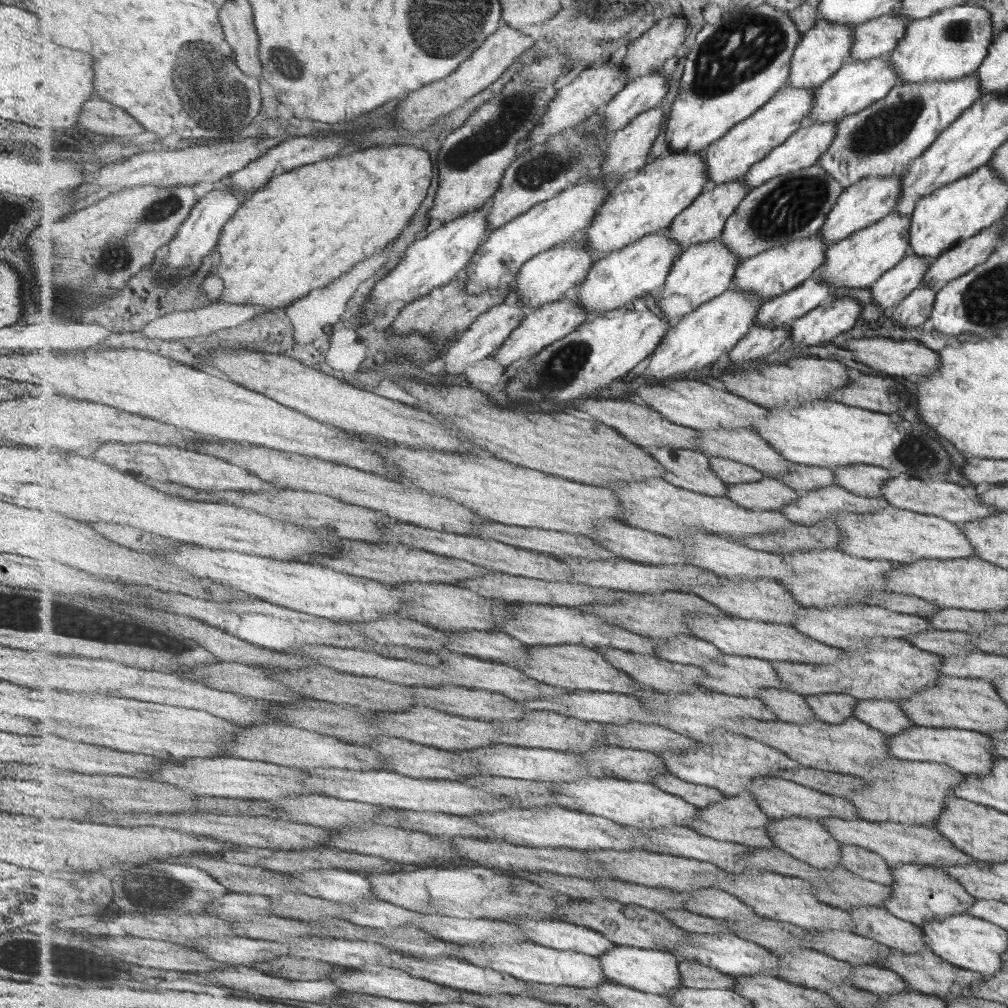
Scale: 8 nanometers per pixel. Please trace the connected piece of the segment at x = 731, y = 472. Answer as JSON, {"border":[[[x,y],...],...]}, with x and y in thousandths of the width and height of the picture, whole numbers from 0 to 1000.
{"border":[[[705,453],[703,460],[705,460],[705,468],[722,481],[751,479],[759,474],[756,467],[729,456],[717,453]]]}

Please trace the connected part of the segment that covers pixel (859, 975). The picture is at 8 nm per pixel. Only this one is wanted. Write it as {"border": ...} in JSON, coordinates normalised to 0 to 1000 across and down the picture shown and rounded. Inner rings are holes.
{"border":[[[846,956],[845,978],[870,988],[880,988],[902,983],[901,976],[888,964],[876,958]]]}

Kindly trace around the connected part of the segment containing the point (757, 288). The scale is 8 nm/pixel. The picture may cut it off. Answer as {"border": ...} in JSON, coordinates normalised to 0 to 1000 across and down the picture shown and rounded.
{"border":[[[813,232],[803,236],[789,238],[777,245],[760,246],[759,251],[755,251],[747,256],[738,257],[730,266],[729,279],[727,285],[750,292],[754,298],[763,299],[773,292],[783,290],[795,284],[801,277],[811,271],[811,268],[817,262],[820,248],[824,242],[817,239]]]}

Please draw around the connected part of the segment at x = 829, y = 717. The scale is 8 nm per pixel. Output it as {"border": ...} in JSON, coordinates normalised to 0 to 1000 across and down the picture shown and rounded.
{"border":[[[825,685],[820,688],[805,688],[800,691],[810,710],[824,718],[836,718],[848,710],[853,695],[849,690]]]}

